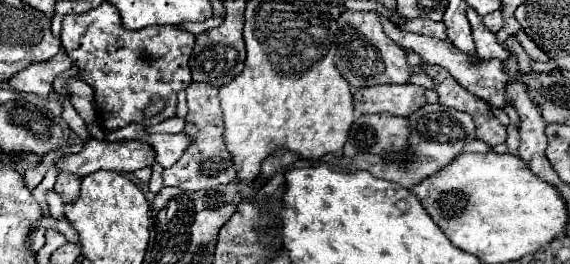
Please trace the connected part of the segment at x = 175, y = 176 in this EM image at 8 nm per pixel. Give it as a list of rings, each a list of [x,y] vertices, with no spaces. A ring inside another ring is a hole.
[[[190,83],[186,89],[188,95],[188,115],[184,133],[190,137],[190,147],[182,157],[168,169],[164,169],[164,185],[180,187],[184,191],[200,191],[216,187],[220,183],[230,183],[236,179],[236,169],[232,163],[232,153],[224,143],[224,119],[218,101],[218,89],[210,83]]]

